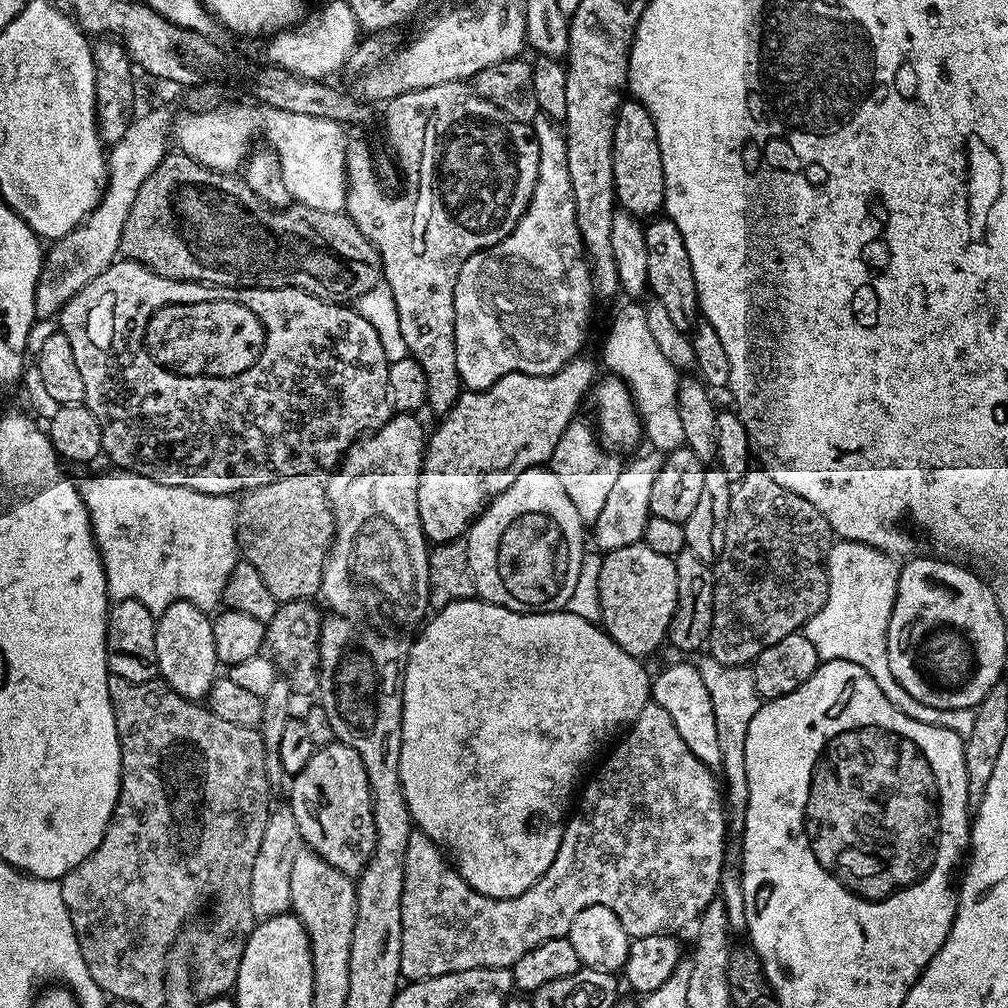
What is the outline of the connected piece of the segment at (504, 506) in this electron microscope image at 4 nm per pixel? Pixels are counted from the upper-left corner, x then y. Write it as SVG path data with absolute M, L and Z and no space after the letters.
M548 466L527 468L522 474L518 474L518 478L514 478L514 482L506 491L492 497L491 504L472 521L466 533L468 561L470 562L472 577L476 583L476 596L490 604L497 604L515 612L558 612L566 609L567 603L570 602L570 596L574 591L574 586L578 583L579 567L582 566L582 558L586 551L584 531L586 531L586 525L580 519L578 510L574 510L574 502L570 502L562 482L558 482L558 474L554 474L551 467Z

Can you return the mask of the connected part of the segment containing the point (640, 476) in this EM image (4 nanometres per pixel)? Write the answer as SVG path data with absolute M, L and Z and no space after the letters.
M655 450L648 451L649 453L634 459L632 462L628 461L621 467L617 477L617 481L613 483L613 487L609 491L609 496L606 497L606 503L602 506L602 511L598 514L592 525L594 531L594 540L597 545L595 547L602 552L609 552L614 549L621 549L622 546L628 546L639 543L644 536L646 524L651 515L649 510L650 504L650 489L654 486L654 480L657 478L658 470L661 469L661 462L663 460L663 453Z

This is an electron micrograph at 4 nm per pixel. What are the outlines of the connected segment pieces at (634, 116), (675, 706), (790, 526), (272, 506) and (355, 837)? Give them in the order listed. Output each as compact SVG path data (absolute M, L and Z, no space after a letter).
M628 98L620 105L614 122L612 157L617 205L630 216L655 217L664 206L662 150L658 146L658 130L654 130L654 118L650 118L646 106L642 106L637 100Z
M678 662L666 667L651 681L651 701L662 706L670 714L674 726L678 729L678 734L681 735L686 746L690 747L690 752L713 772L719 771L723 764L718 728L714 719L713 699L710 698L710 692L702 679L699 667L695 663Z
M749 467L745 476L741 480L735 481L730 498L730 510L726 518L726 546L722 546L722 554L716 559L714 565L716 577L714 582L714 618L706 645L707 655L719 664L723 664L725 668L737 669L741 666L751 665L767 647L781 642L786 635L790 635L792 632L800 632L808 620L814 618L814 614L818 614L818 610L822 610L822 606L828 597L828 551L831 550L833 543L833 530L826 522L826 518L814 505L806 502L806 498L778 486L778 482L774 482L771 471L768 471L765 467Z
M306 474L279 476L274 482L266 482L266 486L249 488L238 500L236 547L239 555L258 570L262 582L266 582L270 594L274 594L280 604L291 600L312 600L320 590L324 564L332 549L332 535L336 533L336 519L328 501L328 489L318 481L316 476Z
M339 742L317 748L310 762L302 766L297 776L291 777L290 783L292 783L290 807L294 814L294 822L298 822L298 834L303 847L330 862L334 870L342 870L342 874L353 878L359 877L360 871L370 862L374 854L376 827L370 782L366 778L366 766L362 766L358 750Z

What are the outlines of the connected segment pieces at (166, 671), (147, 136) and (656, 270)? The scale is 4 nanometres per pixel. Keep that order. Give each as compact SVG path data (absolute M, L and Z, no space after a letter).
M185 600L166 606L156 621L156 666L159 679L187 700L203 701L218 675L212 621L213 617L205 609Z
M156 108L145 116L137 115L120 141L111 145L106 156L108 179L99 204L80 227L55 241L47 249L46 260L53 272L49 271L43 277L42 287L36 294L36 314L41 321L48 320L51 316L53 319L68 300L74 298L91 280L98 278L98 274L106 271L117 259L116 251L124 240L126 218L130 218L134 200L138 198L138 192L142 190L146 178L150 178L150 174L154 174L165 156L169 155L168 131L173 123L173 113L168 113L164 108Z
M652 218L644 224L644 237L646 238L646 272L648 274L648 292L653 296L655 303L661 304L670 314L674 326L685 334L691 333L696 327L696 321L701 315L700 303L698 302L698 290L694 282L694 270L690 266L690 254L686 254L686 242L682 242L682 234L678 226L667 218Z

